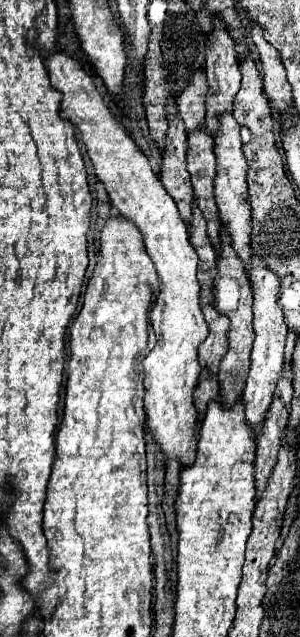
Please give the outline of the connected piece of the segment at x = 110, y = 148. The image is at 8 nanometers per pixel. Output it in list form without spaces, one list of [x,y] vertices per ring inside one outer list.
[[[63,52],[47,54],[45,62],[51,86],[63,94],[61,116],[69,118],[83,136],[87,154],[95,166],[97,178],[105,184],[111,206],[119,216],[133,222],[143,234],[149,258],[159,274],[161,290],[149,310],[149,320],[157,334],[155,348],[145,356],[145,412],[147,430],[161,444],[165,458],[177,458],[181,466],[195,460],[199,420],[193,406],[193,388],[201,374],[197,362],[197,346],[207,338],[207,322],[199,306],[201,284],[197,280],[197,252],[189,242],[189,232],[181,220],[173,198],[163,188],[157,174],[151,170],[147,156],[137,148],[129,132],[115,120],[103,94],[85,68]]]

